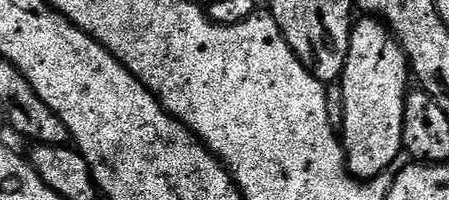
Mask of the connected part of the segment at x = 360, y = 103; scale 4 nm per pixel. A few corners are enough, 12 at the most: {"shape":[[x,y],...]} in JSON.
{"shape":[[372,16],[353,25],[342,145],[367,180],[404,150],[408,58]]}

